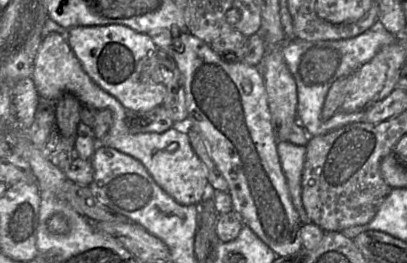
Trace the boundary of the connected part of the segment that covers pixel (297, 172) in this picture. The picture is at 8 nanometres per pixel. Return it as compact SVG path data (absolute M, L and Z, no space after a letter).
M278 141L277 152L287 180L293 206L297 210L302 224L311 223L302 202L302 173L306 147L289 141Z

